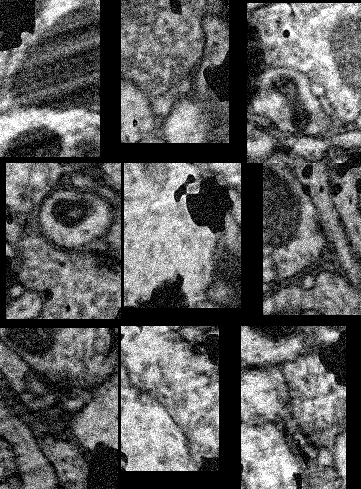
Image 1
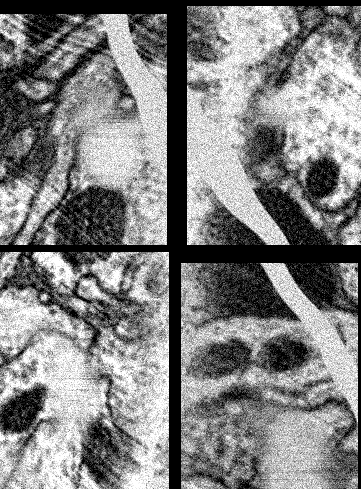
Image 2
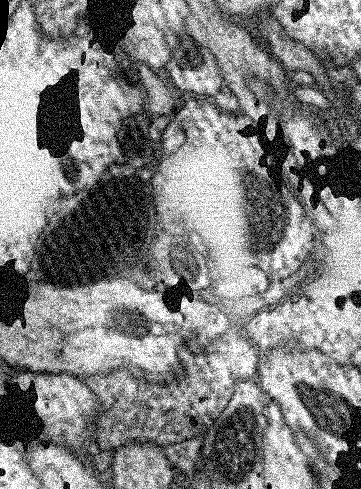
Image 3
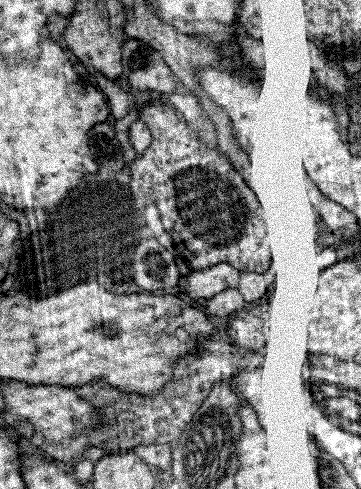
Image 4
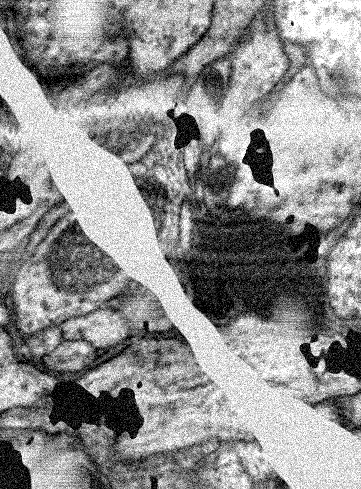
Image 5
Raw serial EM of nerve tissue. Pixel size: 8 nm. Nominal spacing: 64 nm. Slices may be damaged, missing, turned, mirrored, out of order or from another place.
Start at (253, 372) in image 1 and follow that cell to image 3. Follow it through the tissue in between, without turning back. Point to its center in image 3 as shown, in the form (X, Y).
(60, 406)

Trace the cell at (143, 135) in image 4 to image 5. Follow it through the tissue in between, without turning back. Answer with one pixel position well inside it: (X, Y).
(191, 157)

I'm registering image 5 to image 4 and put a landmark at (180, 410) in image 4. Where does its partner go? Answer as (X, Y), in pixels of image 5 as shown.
(116, 466)

